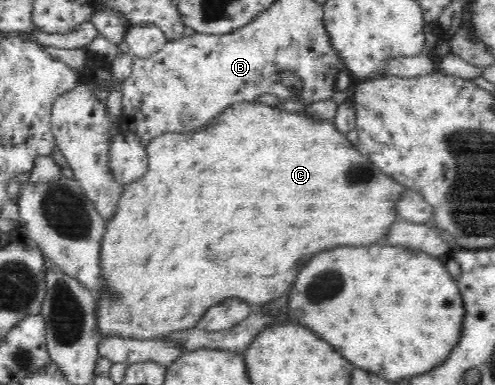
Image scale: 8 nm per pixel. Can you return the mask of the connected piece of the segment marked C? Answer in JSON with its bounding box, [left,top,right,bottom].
[97,101,407,340]

